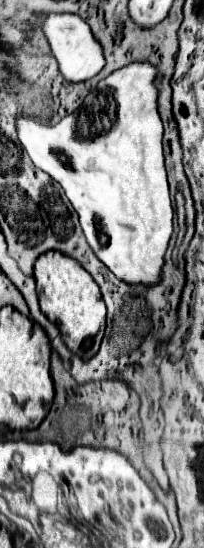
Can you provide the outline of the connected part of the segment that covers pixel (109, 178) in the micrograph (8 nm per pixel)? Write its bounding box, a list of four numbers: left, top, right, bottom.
[18,64,174,284]

